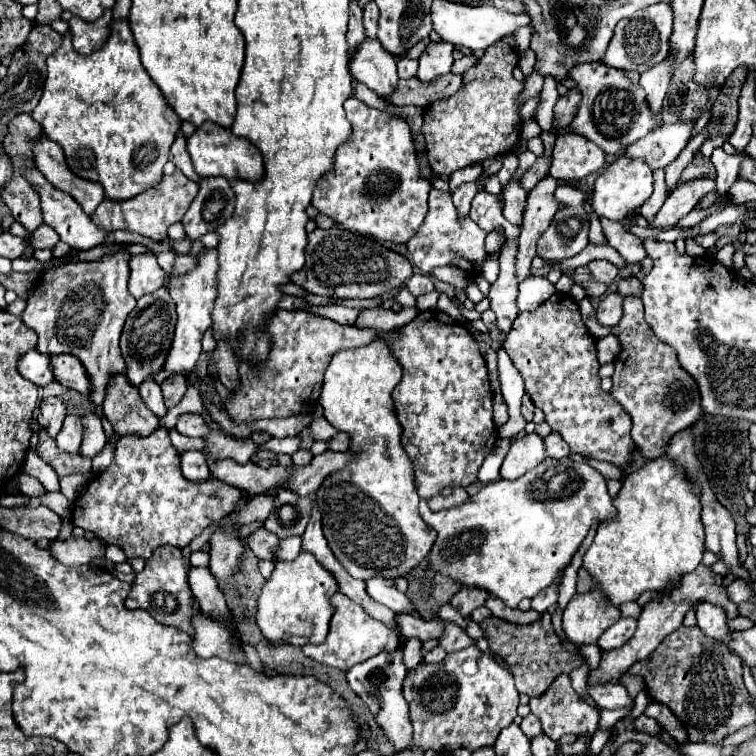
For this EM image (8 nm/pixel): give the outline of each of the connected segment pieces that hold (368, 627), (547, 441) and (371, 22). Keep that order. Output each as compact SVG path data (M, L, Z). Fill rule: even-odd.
M336 593L330 601L336 607L336 611L330 619L330 633L328 633L326 641L320 645L308 643L302 647L304 655L308 655L310 659L314 659L322 665L328 665L328 667L350 671L356 663L362 663L362 661L370 659L372 655L378 655L380 651L396 651L400 647L400 635L396 631L392 631L388 625L380 623L378 619L372 619L364 611L364 607L360 607L358 603L352 603L352 599L348 599L346 595Z
M552 431L548 437L544 437L544 449L546 449L546 455L554 457L554 459L570 455L568 445L562 441L562 437L556 431Z
M374 1L364 5L364 27L366 27L366 35L370 39L376 39L376 27L378 27L378 7Z

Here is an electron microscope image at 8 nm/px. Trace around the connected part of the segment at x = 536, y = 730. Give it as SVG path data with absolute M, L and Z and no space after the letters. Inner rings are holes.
M530 713L528 717L524 717L522 719L522 723L520 723L520 729L528 735L528 739L534 739L536 735L542 735L544 731L542 731L542 725L540 725L540 721Z

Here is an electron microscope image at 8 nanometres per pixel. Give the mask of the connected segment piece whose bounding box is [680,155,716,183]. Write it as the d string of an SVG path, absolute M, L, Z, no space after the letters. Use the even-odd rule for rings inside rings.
M696 155L694 163L692 163L688 169L684 169L680 183L684 183L684 181L690 181L690 179L696 179L696 177L704 177L704 175L708 175L708 177L714 177L714 175L716 175L716 171L714 171L714 165L712 165L710 161L706 161L706 159L702 159L700 155Z

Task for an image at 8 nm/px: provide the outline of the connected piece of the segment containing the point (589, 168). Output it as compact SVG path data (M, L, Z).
M560 133L556 137L550 175L554 179L584 179L604 167L604 151L580 133Z

